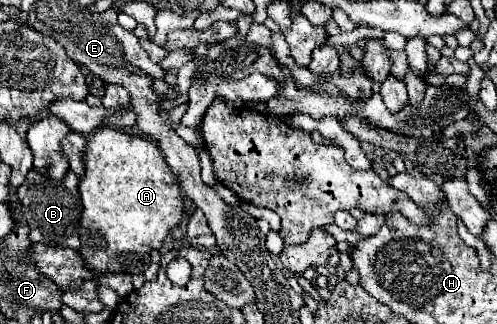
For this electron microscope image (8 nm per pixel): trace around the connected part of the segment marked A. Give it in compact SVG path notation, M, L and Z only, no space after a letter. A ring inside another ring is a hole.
M110 126L98 128L82 152L84 176L78 178L78 190L82 200L80 214L80 256L88 268L96 274L140 274L150 264L150 250L158 250L168 236L168 232L180 224L184 216L184 200L180 196L180 186L168 170L158 146L140 136L128 136Z

